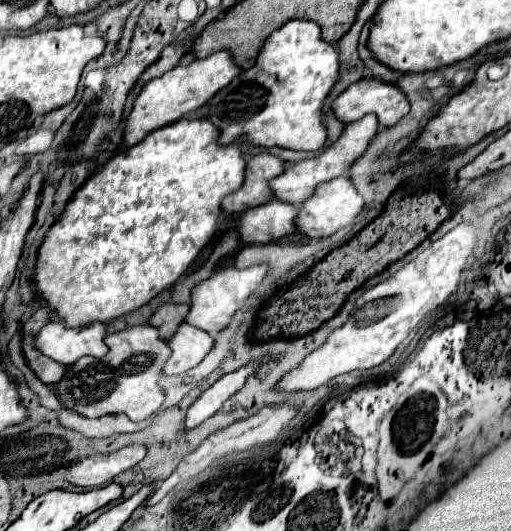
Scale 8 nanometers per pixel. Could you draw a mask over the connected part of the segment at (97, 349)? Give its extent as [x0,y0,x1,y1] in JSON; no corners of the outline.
[34,320,108,366]

